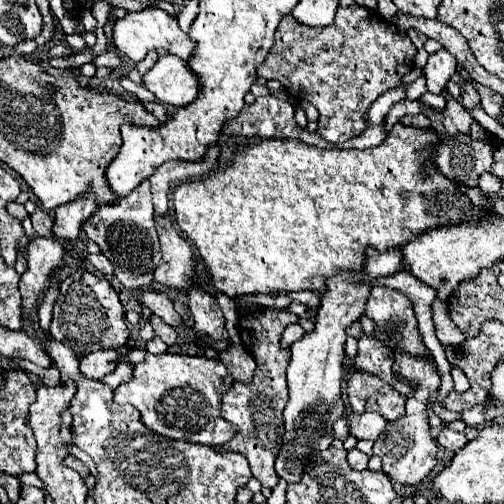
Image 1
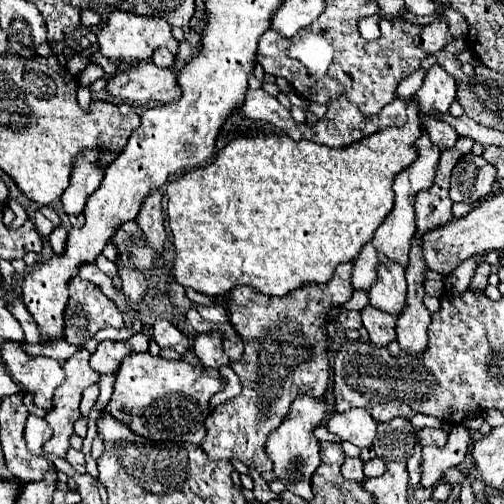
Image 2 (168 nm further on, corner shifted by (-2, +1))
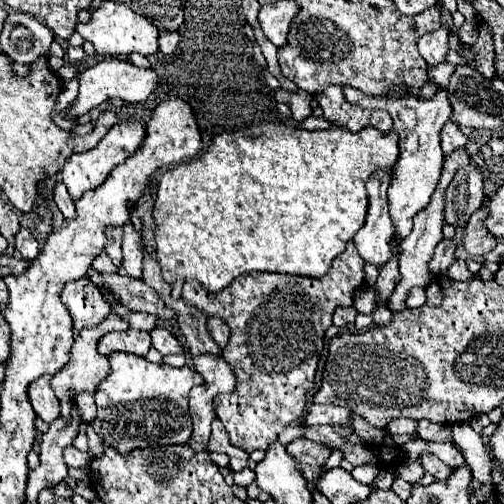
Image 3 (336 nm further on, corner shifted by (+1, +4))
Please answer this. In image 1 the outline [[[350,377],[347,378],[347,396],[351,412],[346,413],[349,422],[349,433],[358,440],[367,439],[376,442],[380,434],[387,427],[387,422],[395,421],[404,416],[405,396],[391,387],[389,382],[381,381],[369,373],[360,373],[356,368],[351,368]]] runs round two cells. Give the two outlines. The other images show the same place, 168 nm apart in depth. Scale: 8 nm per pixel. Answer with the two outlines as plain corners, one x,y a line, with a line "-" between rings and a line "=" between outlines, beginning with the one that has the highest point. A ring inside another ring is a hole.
353,367
350,371
346,390
351,412
375,412
387,419
387,422
404,416
404,394
391,387
389,382
374,378
369,373
360,373
=
375,412
346,413
349,422
349,433
358,440
367,439
376,442
387,427
387,419

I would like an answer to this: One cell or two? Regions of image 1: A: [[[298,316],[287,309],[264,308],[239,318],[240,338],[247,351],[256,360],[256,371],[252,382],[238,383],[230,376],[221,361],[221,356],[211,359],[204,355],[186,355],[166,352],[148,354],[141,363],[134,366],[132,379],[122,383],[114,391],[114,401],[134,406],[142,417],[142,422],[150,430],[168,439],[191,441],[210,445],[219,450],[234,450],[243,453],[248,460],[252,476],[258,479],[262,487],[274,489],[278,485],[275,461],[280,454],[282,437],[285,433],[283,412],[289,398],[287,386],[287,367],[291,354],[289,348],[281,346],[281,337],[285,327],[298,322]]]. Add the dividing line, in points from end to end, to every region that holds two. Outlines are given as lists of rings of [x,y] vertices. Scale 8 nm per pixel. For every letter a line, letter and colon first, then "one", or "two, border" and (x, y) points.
A: two, border (235, 382), (221, 395), (220, 411), (236, 427), (236, 431), (228, 443), (219, 447)

